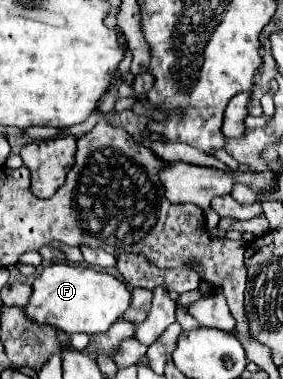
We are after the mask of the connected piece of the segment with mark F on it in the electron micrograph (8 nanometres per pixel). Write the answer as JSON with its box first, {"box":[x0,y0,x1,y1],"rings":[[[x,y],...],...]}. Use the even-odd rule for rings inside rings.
{"box":[24,264,130,336],"rings":[[[50,264],[32,282],[32,296],[24,306],[26,316],[36,324],[48,324],[64,334],[84,332],[88,336],[106,332],[130,306],[130,290],[112,274],[82,264]]]}

